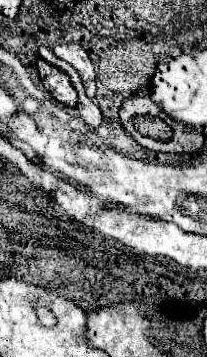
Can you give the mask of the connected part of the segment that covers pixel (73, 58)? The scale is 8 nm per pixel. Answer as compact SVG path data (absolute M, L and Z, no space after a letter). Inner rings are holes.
M76 43L56 45L52 51L54 51L56 57L68 61L80 73L80 79L82 79L82 85L86 89L86 95L90 99L94 99L94 95L96 95L96 79L94 79L96 71L94 71L94 65L92 65L88 53L80 45L76 45Z

